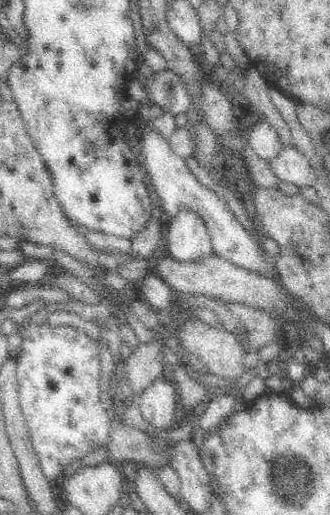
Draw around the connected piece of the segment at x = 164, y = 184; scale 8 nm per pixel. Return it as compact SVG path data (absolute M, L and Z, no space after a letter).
M156 129L146 130L143 134L137 131L139 147L141 147L141 157L143 157L144 166L152 178L152 187L160 197L163 203L163 209L168 215L176 215L178 209L189 207L195 211L207 225L210 237L212 239L213 253L223 257L230 263L254 271L266 277L275 277L278 280L275 262L259 242L256 242L252 235L244 229L244 226L238 222L233 211L214 190L210 190L196 180L196 177L190 173L186 166L186 159L182 159L172 152L169 140L162 138Z

